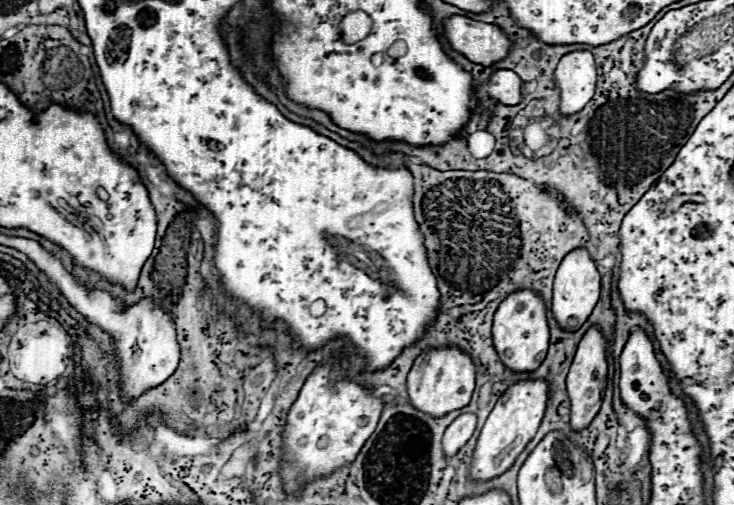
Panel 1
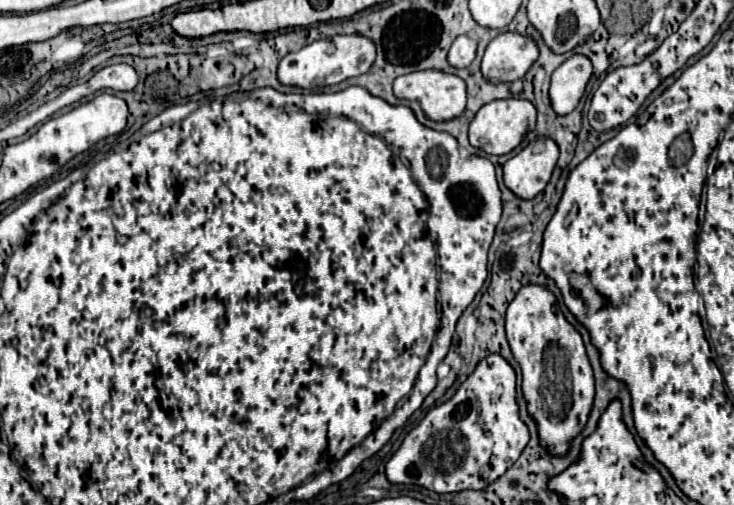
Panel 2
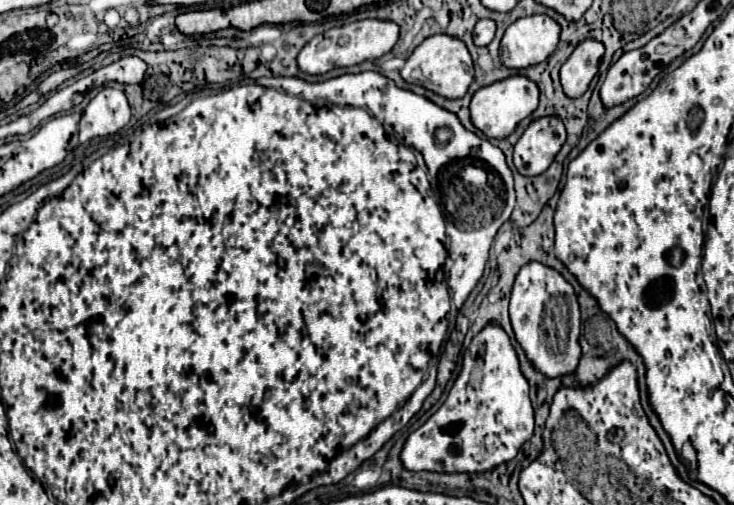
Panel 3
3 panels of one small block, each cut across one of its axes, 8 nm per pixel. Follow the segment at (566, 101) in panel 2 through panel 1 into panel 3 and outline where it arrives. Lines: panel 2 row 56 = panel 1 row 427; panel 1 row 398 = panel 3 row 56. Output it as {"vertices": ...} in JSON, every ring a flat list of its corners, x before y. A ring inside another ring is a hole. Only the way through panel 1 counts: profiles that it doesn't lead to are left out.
{"vertices":[[584,40,576,46,576,50,560,68,560,82,568,98,580,98,588,90,592,78,598,74,602,56,604,46,596,40]]}

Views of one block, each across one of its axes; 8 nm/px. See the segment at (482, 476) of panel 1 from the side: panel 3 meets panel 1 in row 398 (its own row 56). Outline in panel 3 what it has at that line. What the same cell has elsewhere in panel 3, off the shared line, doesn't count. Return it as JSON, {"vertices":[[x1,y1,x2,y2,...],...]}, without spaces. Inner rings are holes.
{"vertices":[[526,16,512,22,500,42,502,66,522,70,544,62,558,46,560,26,548,16]]}

